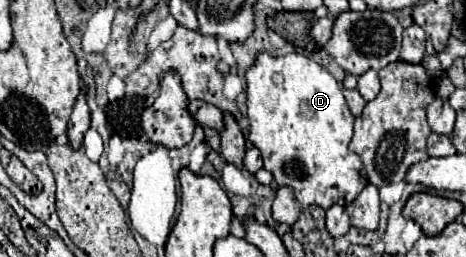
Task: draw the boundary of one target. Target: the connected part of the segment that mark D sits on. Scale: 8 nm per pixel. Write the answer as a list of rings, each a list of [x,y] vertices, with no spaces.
[[[262,52],[256,58],[256,64],[248,68],[246,82],[250,120],[248,140],[262,152],[264,168],[274,174],[274,180],[280,186],[292,186],[296,200],[302,206],[318,204],[324,210],[328,210],[332,204],[350,204],[368,184],[368,178],[358,154],[348,150],[348,144],[352,140],[354,116],[348,110],[346,100],[342,96],[342,88],[334,80],[334,76],[326,68],[302,54],[292,52],[286,56],[270,56]]]

